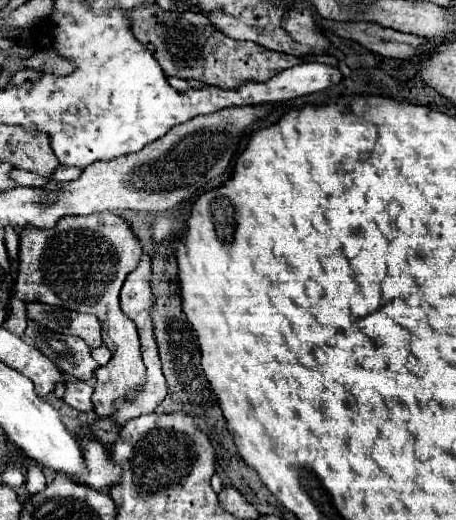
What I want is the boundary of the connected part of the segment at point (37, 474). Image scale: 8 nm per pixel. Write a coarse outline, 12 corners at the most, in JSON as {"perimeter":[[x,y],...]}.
{"perimeter":[[43,468],[27,470],[25,482],[29,494],[37,494],[47,486]]}

